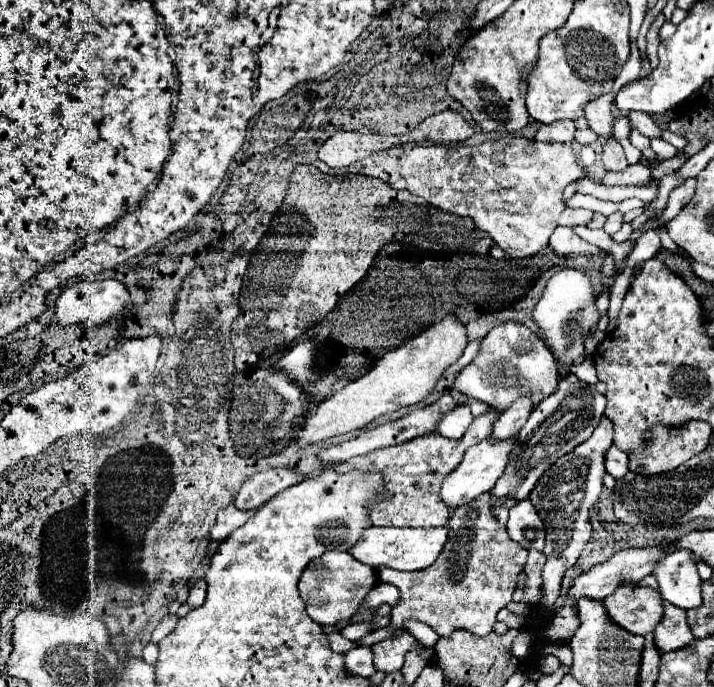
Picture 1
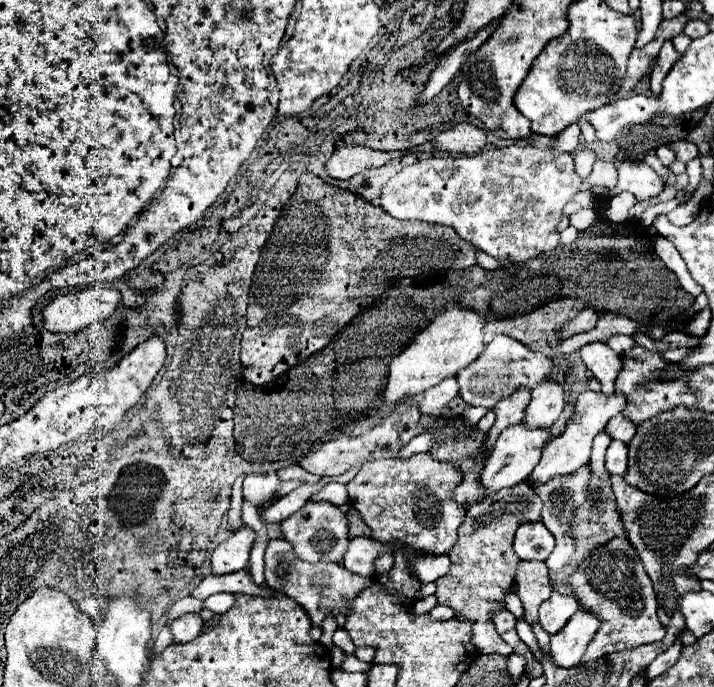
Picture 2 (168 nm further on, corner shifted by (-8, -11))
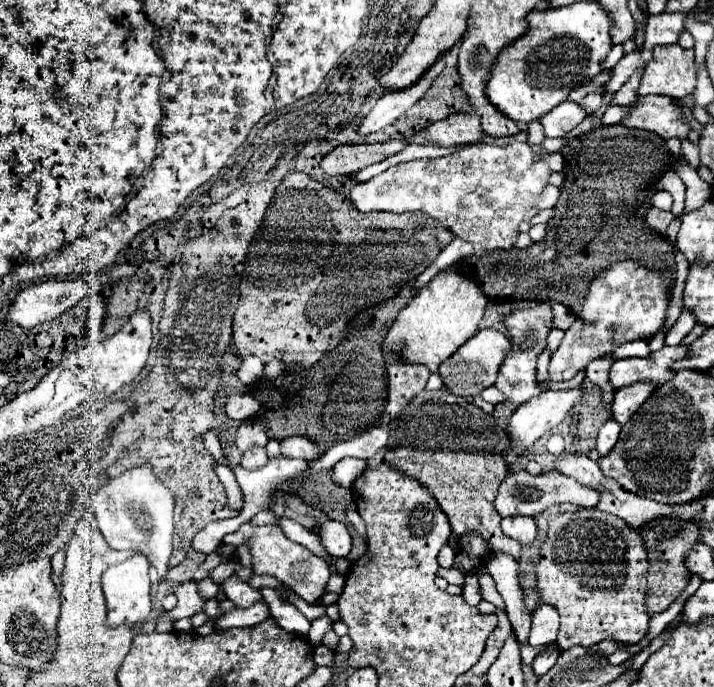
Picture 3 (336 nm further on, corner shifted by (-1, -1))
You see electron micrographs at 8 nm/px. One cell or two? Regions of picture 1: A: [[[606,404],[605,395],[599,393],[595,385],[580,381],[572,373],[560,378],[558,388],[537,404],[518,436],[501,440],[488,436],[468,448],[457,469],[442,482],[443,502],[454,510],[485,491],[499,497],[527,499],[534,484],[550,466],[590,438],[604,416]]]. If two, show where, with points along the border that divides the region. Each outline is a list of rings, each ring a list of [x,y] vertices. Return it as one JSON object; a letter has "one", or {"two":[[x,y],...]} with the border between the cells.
{"A":{"two":[[517,436],[503,473],[491,490]]}}

